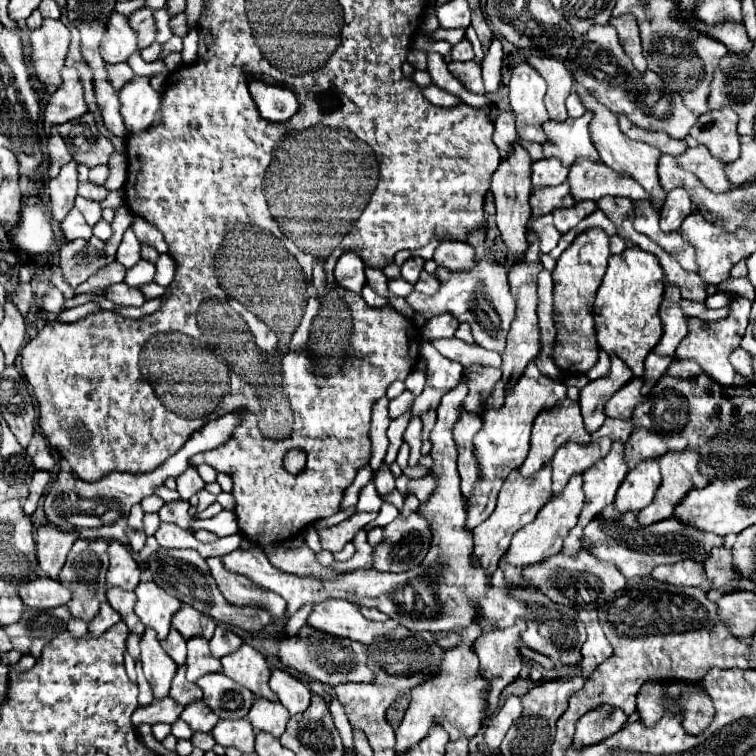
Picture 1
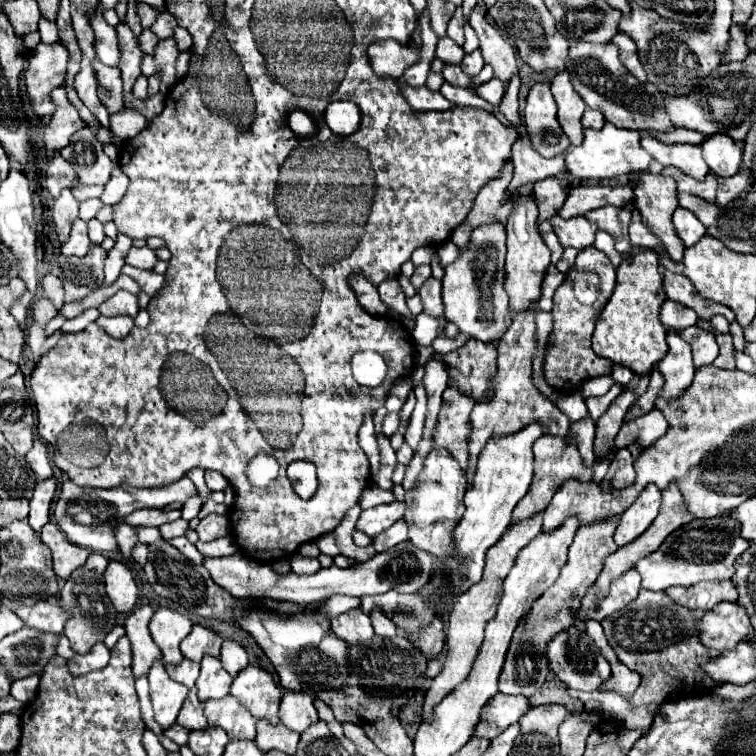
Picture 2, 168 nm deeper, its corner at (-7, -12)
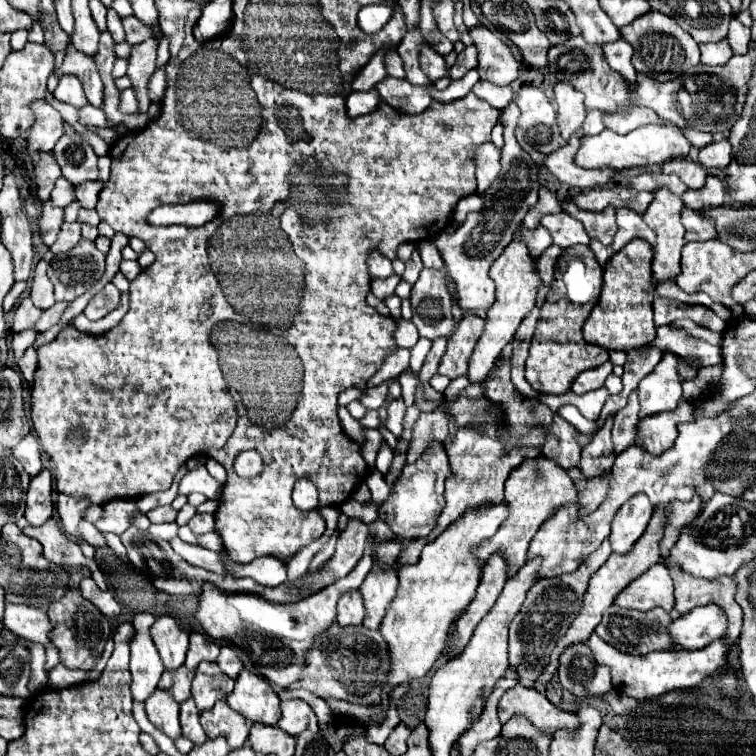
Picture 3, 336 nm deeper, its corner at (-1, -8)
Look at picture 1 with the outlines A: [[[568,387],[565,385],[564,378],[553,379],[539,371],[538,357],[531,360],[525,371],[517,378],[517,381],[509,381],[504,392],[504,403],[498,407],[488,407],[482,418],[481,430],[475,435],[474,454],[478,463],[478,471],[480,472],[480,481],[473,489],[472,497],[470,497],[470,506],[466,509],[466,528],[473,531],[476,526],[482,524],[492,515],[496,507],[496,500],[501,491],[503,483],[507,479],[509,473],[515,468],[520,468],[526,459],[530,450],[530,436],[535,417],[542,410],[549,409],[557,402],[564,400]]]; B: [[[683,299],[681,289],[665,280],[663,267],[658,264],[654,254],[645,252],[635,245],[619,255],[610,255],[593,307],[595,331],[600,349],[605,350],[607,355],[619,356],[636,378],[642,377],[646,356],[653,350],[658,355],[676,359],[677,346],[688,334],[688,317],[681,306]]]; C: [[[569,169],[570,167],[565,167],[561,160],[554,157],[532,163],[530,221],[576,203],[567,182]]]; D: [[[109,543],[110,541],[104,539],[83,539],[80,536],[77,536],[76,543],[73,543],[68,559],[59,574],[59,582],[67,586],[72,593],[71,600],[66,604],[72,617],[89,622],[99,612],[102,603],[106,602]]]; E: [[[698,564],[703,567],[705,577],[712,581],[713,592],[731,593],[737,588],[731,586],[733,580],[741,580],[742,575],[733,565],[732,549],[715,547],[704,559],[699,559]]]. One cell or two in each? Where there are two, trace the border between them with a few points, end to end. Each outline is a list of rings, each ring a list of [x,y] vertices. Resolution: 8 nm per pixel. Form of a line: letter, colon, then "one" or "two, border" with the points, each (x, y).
A: one
B: two, border (665, 280), (663, 282), (662, 300), (658, 308), (662, 331), (654, 349)
C: two, border (566, 181), (551, 186), (532, 187)
D: one
E: one

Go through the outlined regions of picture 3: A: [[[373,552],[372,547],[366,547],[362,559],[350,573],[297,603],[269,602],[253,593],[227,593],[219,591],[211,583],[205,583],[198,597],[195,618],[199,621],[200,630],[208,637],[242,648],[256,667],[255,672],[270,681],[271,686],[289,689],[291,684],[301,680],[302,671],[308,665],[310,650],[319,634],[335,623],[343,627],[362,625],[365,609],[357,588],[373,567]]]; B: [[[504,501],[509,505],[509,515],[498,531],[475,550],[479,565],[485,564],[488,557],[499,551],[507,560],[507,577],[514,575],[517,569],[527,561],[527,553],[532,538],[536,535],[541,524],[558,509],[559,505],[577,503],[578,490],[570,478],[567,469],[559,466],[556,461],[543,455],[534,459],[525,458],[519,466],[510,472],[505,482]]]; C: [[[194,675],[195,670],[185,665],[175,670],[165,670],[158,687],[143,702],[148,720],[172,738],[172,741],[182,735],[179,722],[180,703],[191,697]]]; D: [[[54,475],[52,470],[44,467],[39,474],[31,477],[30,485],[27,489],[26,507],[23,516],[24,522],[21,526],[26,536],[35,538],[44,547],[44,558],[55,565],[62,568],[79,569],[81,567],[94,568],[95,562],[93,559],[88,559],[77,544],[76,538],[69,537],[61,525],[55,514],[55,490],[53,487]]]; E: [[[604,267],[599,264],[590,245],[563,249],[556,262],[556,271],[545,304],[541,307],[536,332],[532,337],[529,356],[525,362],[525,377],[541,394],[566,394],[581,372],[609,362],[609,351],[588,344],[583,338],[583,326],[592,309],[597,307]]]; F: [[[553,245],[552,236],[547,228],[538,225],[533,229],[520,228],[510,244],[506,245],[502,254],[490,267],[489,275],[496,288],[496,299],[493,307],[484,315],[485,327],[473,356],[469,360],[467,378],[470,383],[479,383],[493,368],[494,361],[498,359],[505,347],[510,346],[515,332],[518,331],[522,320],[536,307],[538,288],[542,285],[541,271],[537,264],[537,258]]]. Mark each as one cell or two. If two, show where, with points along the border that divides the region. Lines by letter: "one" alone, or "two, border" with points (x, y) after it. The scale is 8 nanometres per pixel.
A: two, border (356, 589), (346, 591), (337, 600), (335, 622)
B: one
C: two, border (158, 687), (166, 688), (179, 703)
D: two, border (54, 516), (51, 516), (44, 523), (37, 526), (26, 521), (24, 522)
E: one
F: two, border (519, 233), (529, 253), (536, 258)

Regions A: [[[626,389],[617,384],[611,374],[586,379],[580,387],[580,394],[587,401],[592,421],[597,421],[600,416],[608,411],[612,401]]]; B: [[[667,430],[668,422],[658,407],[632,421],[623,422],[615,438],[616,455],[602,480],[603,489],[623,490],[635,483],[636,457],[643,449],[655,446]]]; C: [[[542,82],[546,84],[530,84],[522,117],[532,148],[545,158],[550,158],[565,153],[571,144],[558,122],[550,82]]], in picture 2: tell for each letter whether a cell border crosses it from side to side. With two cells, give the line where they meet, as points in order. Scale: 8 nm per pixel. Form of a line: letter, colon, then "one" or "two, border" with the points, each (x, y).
A: two, border (614, 382), (602, 395), (593, 396), (586, 400)
B: two, border (617, 449), (632, 443), (636, 443), (642, 449)
C: one

